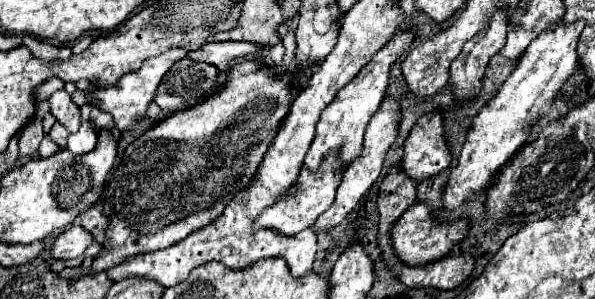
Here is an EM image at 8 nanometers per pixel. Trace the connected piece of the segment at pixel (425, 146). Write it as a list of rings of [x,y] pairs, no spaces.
[[[434,111],[420,117],[404,141],[402,171],[416,183],[422,183],[446,169],[450,161],[452,155],[444,141],[442,113]]]

